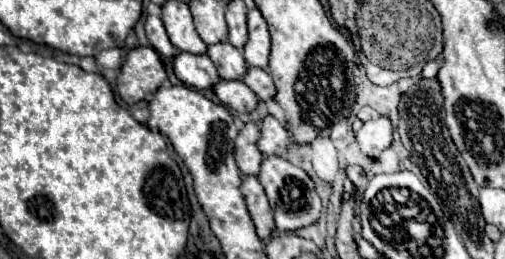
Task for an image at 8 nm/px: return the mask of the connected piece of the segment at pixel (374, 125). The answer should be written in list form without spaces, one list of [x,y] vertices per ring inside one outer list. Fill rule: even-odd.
[[[377,116],[363,124],[363,128],[357,132],[357,142],[361,146],[361,152],[373,160],[379,158],[379,154],[389,146],[393,140],[393,126],[387,116]]]

